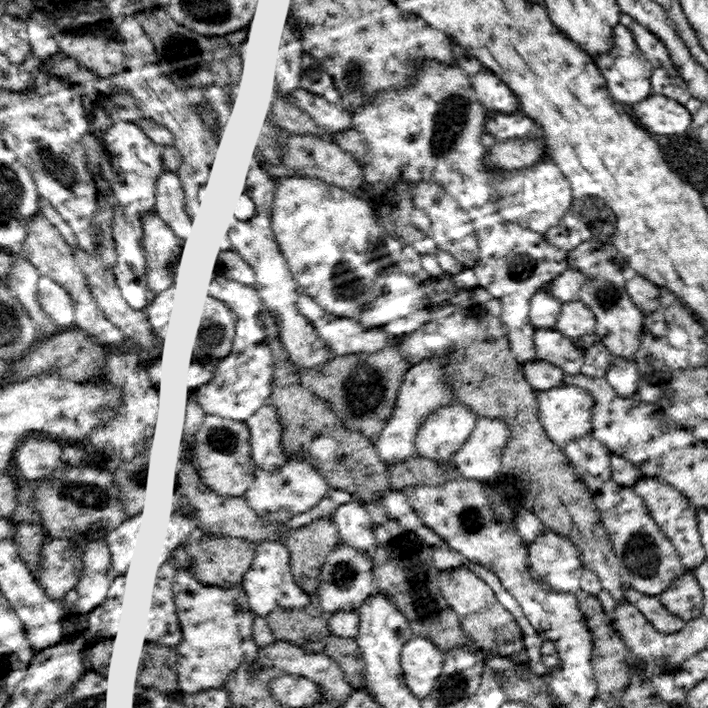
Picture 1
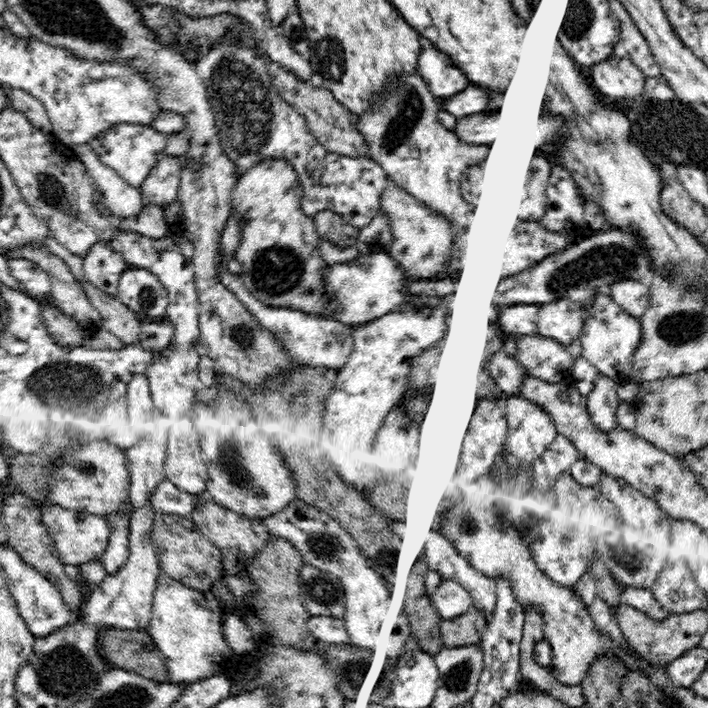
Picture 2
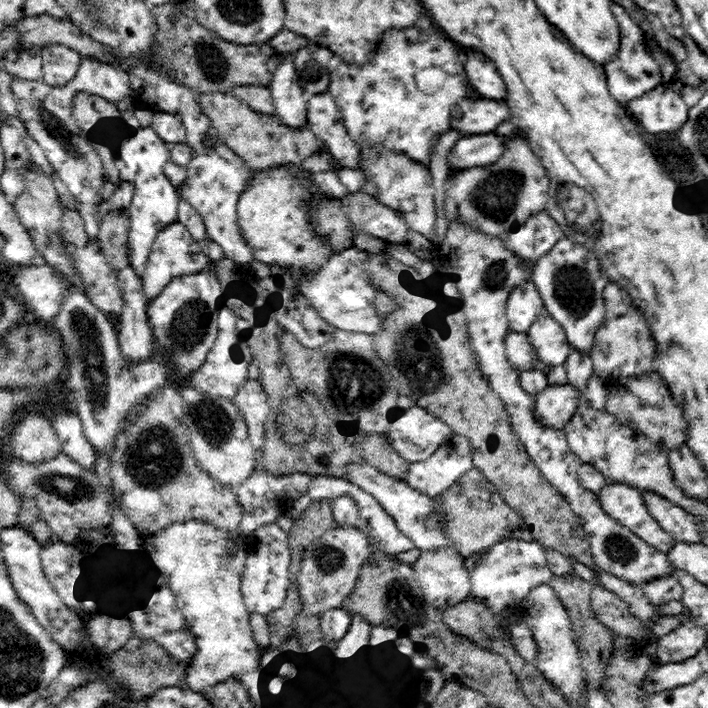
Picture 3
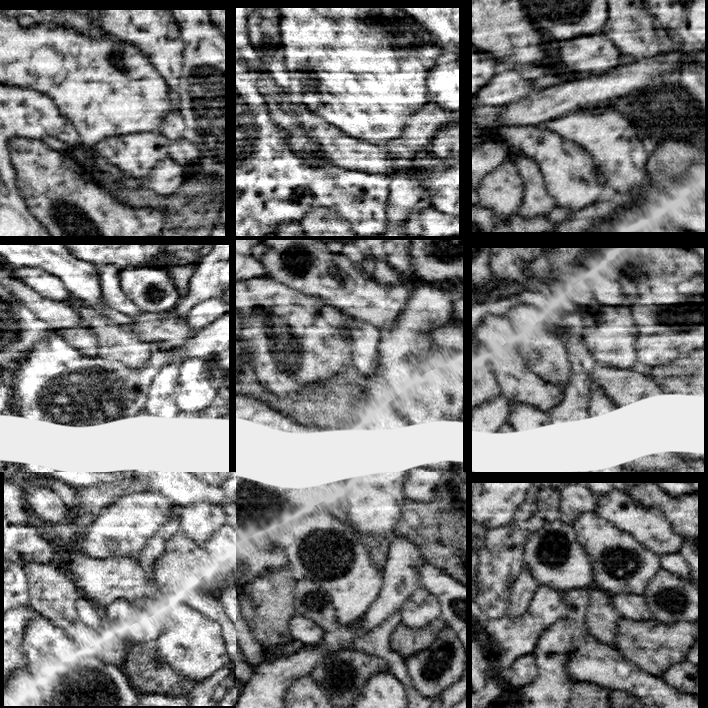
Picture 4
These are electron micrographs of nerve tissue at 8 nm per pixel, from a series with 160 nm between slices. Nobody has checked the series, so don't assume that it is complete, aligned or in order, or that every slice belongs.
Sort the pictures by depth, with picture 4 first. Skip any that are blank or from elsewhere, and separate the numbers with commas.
4, 2, 1, 3

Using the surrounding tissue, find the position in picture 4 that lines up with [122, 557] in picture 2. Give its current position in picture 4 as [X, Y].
[136, 594]

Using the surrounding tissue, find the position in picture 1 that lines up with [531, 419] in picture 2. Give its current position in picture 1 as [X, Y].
[549, 413]

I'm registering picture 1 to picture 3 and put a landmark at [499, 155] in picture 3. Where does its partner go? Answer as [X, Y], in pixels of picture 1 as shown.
[520, 165]

